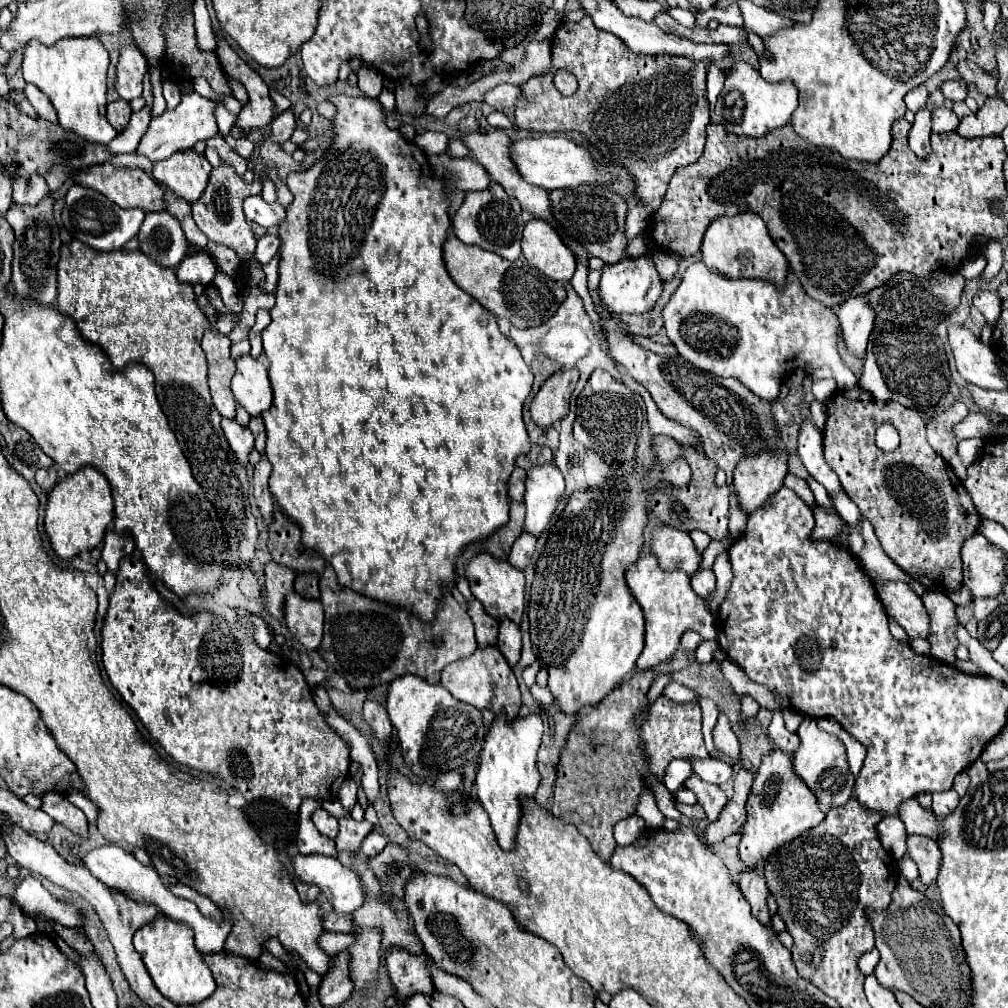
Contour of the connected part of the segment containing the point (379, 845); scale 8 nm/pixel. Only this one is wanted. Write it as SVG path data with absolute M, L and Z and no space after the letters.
M372 830L372 832L364 838L364 842L362 842L362 846L360 846L360 852L362 852L364 856L370 856L370 858L372 858L372 856L380 854L386 844L388 844L386 836L380 834L378 830Z

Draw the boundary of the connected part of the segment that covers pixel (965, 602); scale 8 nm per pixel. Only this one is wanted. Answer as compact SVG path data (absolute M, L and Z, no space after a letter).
M962 586L962 590L956 590L956 592L948 592L948 597L952 602L956 602L956 606L970 606L970 602L973 602L973 596L971 592Z

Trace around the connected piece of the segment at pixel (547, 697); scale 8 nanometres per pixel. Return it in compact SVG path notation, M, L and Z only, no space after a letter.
M534 684L534 686L530 688L530 692L532 692L532 696L534 696L534 700L536 700L536 702L544 702L544 704L554 704L552 692L550 692L548 688L540 688L538 684Z

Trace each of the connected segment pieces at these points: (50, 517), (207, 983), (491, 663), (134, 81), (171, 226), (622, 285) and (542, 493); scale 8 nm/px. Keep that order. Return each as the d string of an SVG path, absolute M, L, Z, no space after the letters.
M80 468L78 472L62 478L48 494L46 506L46 532L50 536L54 552L62 560L70 560L72 556L96 548L106 534L108 524L114 518L114 504L110 494L110 484L102 472L96 468Z
M158 914L150 924L138 928L134 934L134 948L142 956L156 988L174 1004L198 1004L206 1000L214 990L216 982L206 966L202 954L192 942L192 928L184 922L172 922L164 914Z
M496 646L478 648L470 658L456 660L448 664L442 670L440 684L456 698L460 698L466 704L476 706L478 710L490 708L494 714L508 714L508 718L514 718L520 712L520 690L516 676L512 674L512 668L508 666L506 658L496 650Z
M124 46L116 66L116 92L124 100L142 97L143 79L148 69L147 60L138 48Z
M150 212L140 228L140 250L162 266L176 268L188 252L188 240L180 222L168 212Z
M638 256L638 258L624 258L622 262L608 264L602 270L602 280L600 280L600 296L604 306L612 314L642 314L648 312L656 306L656 300L662 296L664 290L664 280L660 278L656 264L652 258Z
M552 462L528 470L524 506L526 506L526 530L530 534L534 536L542 534L542 530L546 528L556 510L556 502L562 496L562 492L564 492L564 476Z

